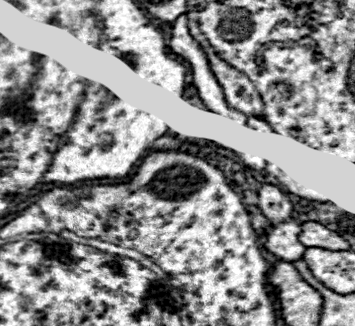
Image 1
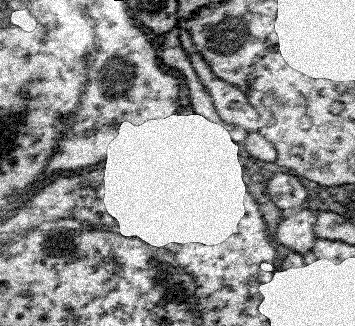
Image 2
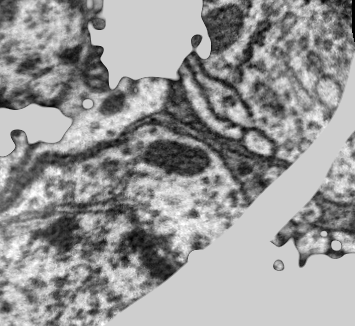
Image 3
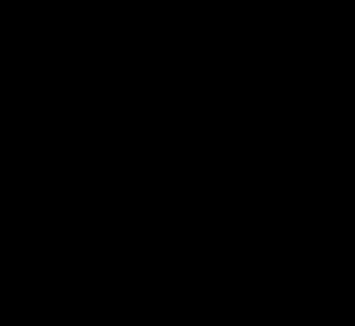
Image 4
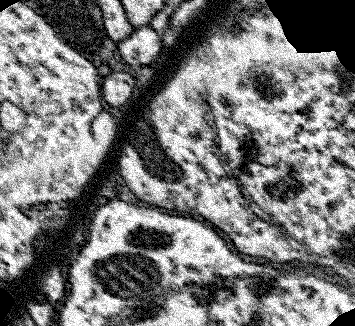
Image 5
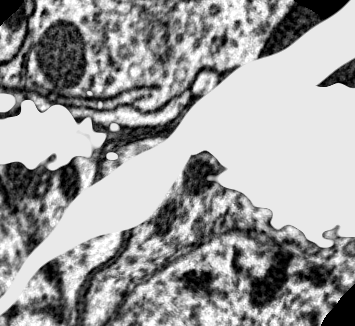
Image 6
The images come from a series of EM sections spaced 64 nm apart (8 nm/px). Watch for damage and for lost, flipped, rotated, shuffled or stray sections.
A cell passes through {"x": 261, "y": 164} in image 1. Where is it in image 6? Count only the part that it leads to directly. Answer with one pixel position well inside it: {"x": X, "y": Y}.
{"x": 206, "y": 83}

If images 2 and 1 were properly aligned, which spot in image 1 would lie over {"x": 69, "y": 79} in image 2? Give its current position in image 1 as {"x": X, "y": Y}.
{"x": 61, "y": 95}

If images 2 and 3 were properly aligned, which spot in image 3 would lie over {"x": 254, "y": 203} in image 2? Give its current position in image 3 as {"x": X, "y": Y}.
{"x": 241, "y": 190}

